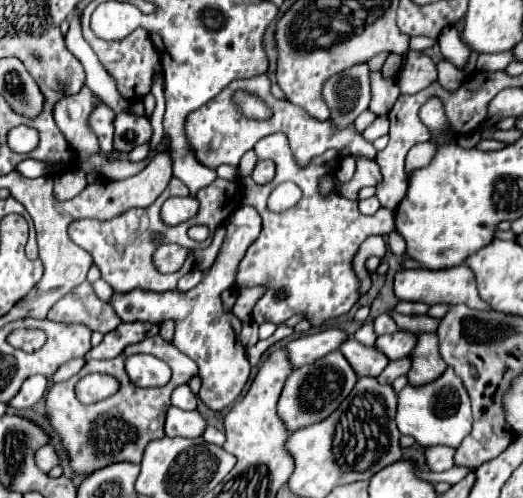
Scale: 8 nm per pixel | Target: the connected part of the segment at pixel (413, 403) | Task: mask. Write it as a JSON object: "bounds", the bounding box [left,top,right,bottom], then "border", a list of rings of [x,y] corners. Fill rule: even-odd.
{"bounds":[397,367,471,447],"border":[[[449,367],[437,381],[425,385],[425,387],[411,387],[407,385],[399,393],[399,407],[397,407],[397,427],[403,435],[413,437],[423,447],[433,445],[447,445],[447,447],[459,447],[461,441],[471,433],[471,405],[467,391],[453,375],[453,369]]]}

